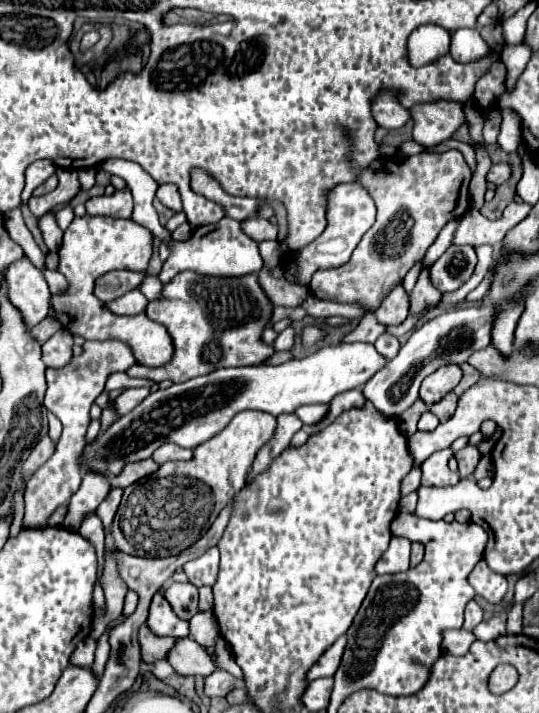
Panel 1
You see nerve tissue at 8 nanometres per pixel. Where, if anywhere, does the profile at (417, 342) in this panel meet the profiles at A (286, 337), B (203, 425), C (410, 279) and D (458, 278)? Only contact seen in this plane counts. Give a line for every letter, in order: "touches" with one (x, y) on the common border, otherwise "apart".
A: apart
B: touches (373, 376)
C: apart
D: apart

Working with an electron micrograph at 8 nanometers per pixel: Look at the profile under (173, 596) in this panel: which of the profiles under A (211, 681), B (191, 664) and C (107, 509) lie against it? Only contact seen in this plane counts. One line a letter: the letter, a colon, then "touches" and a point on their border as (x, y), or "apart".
A: apart
B: apart
C: apart

